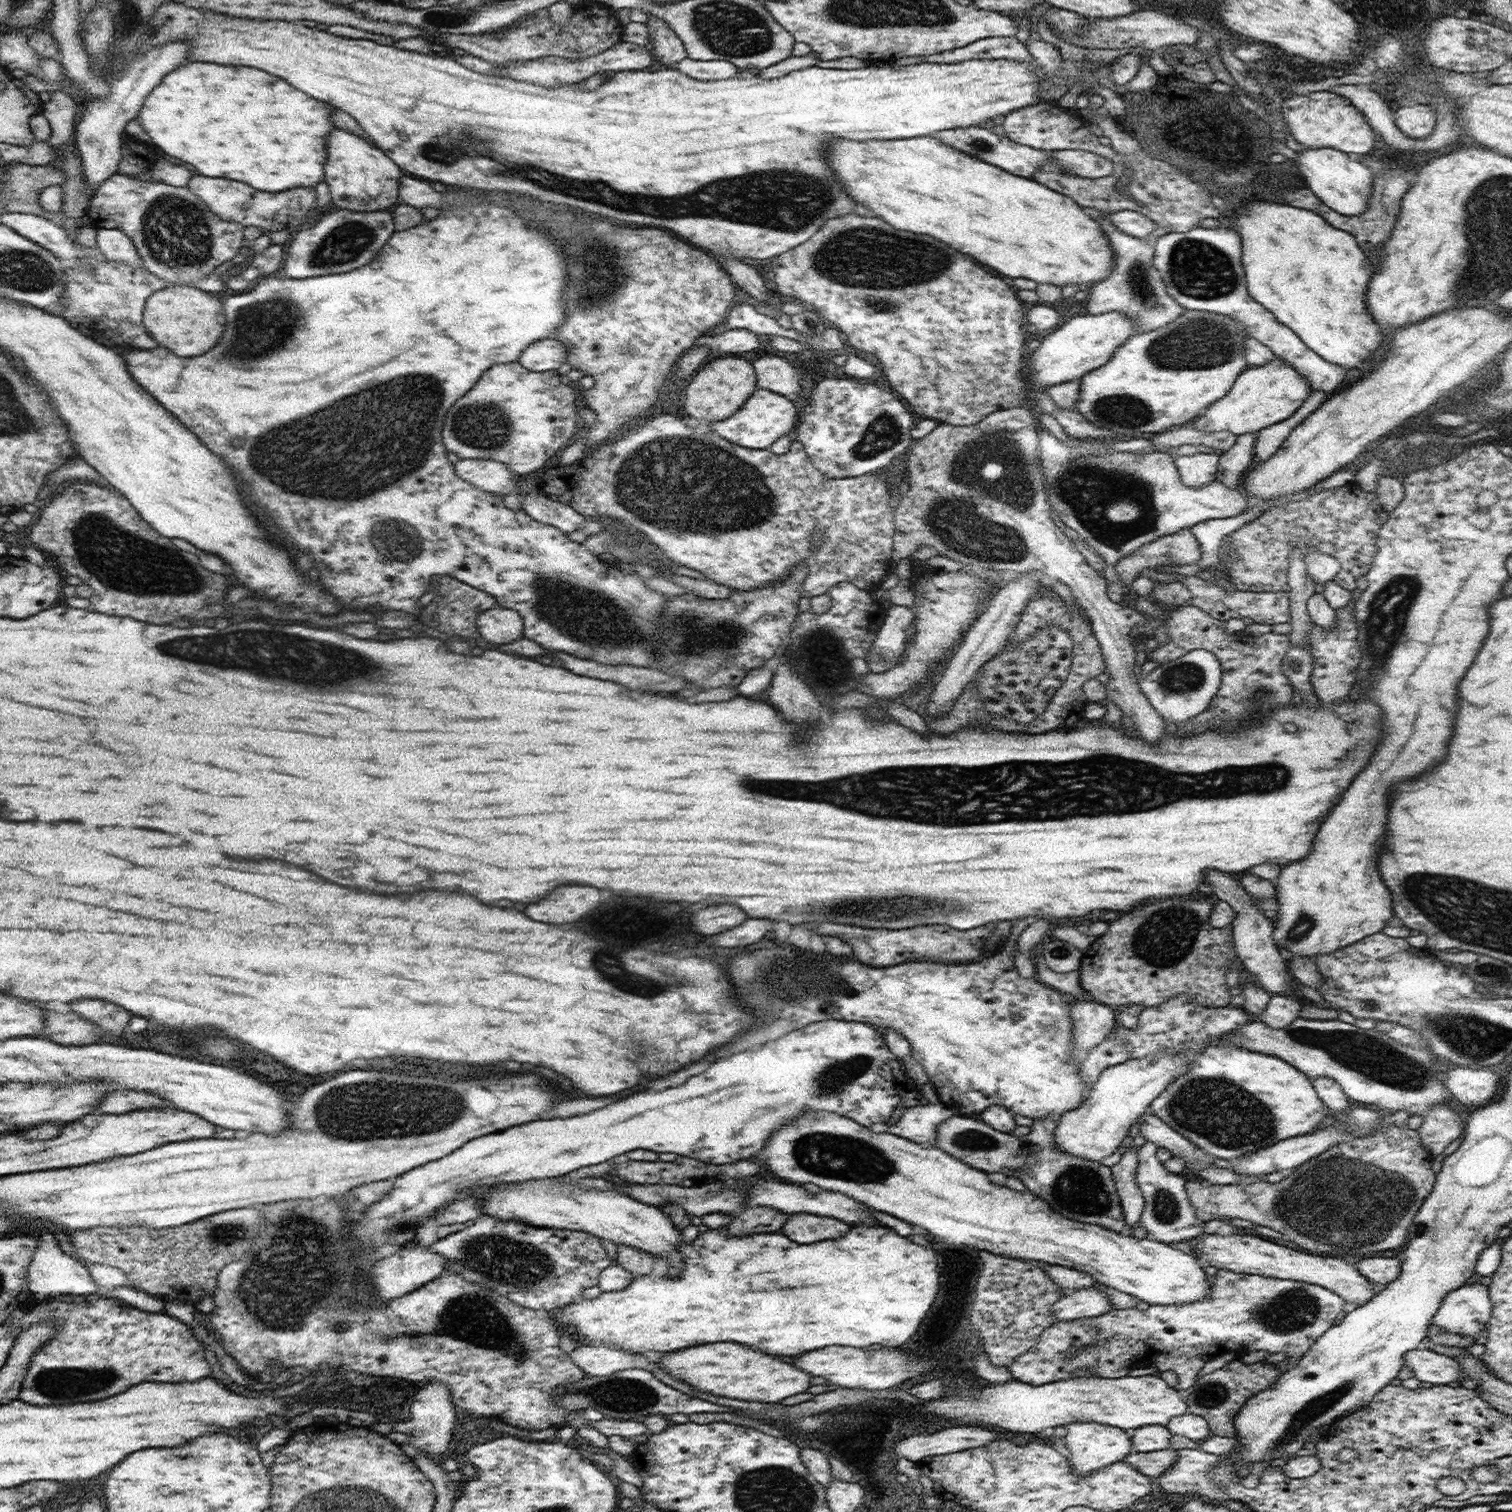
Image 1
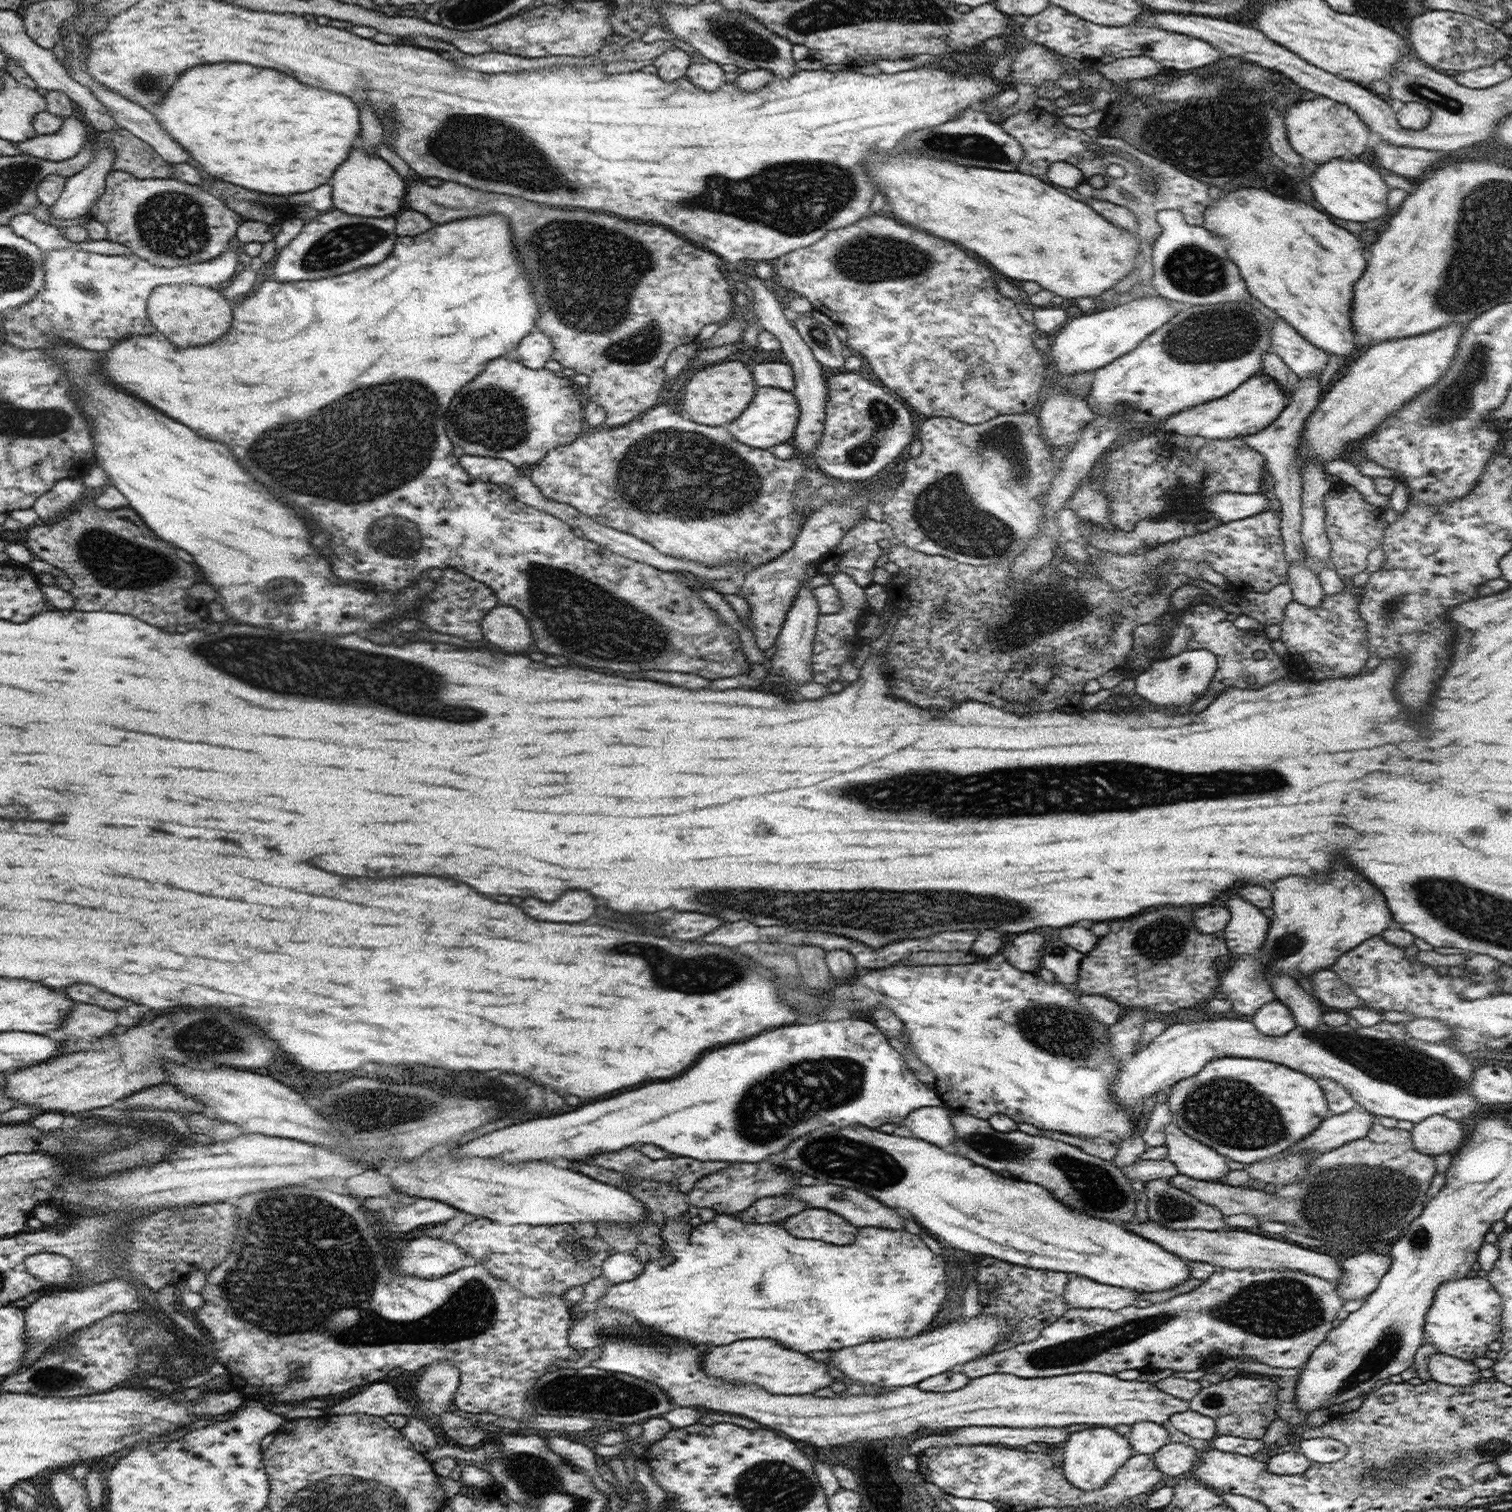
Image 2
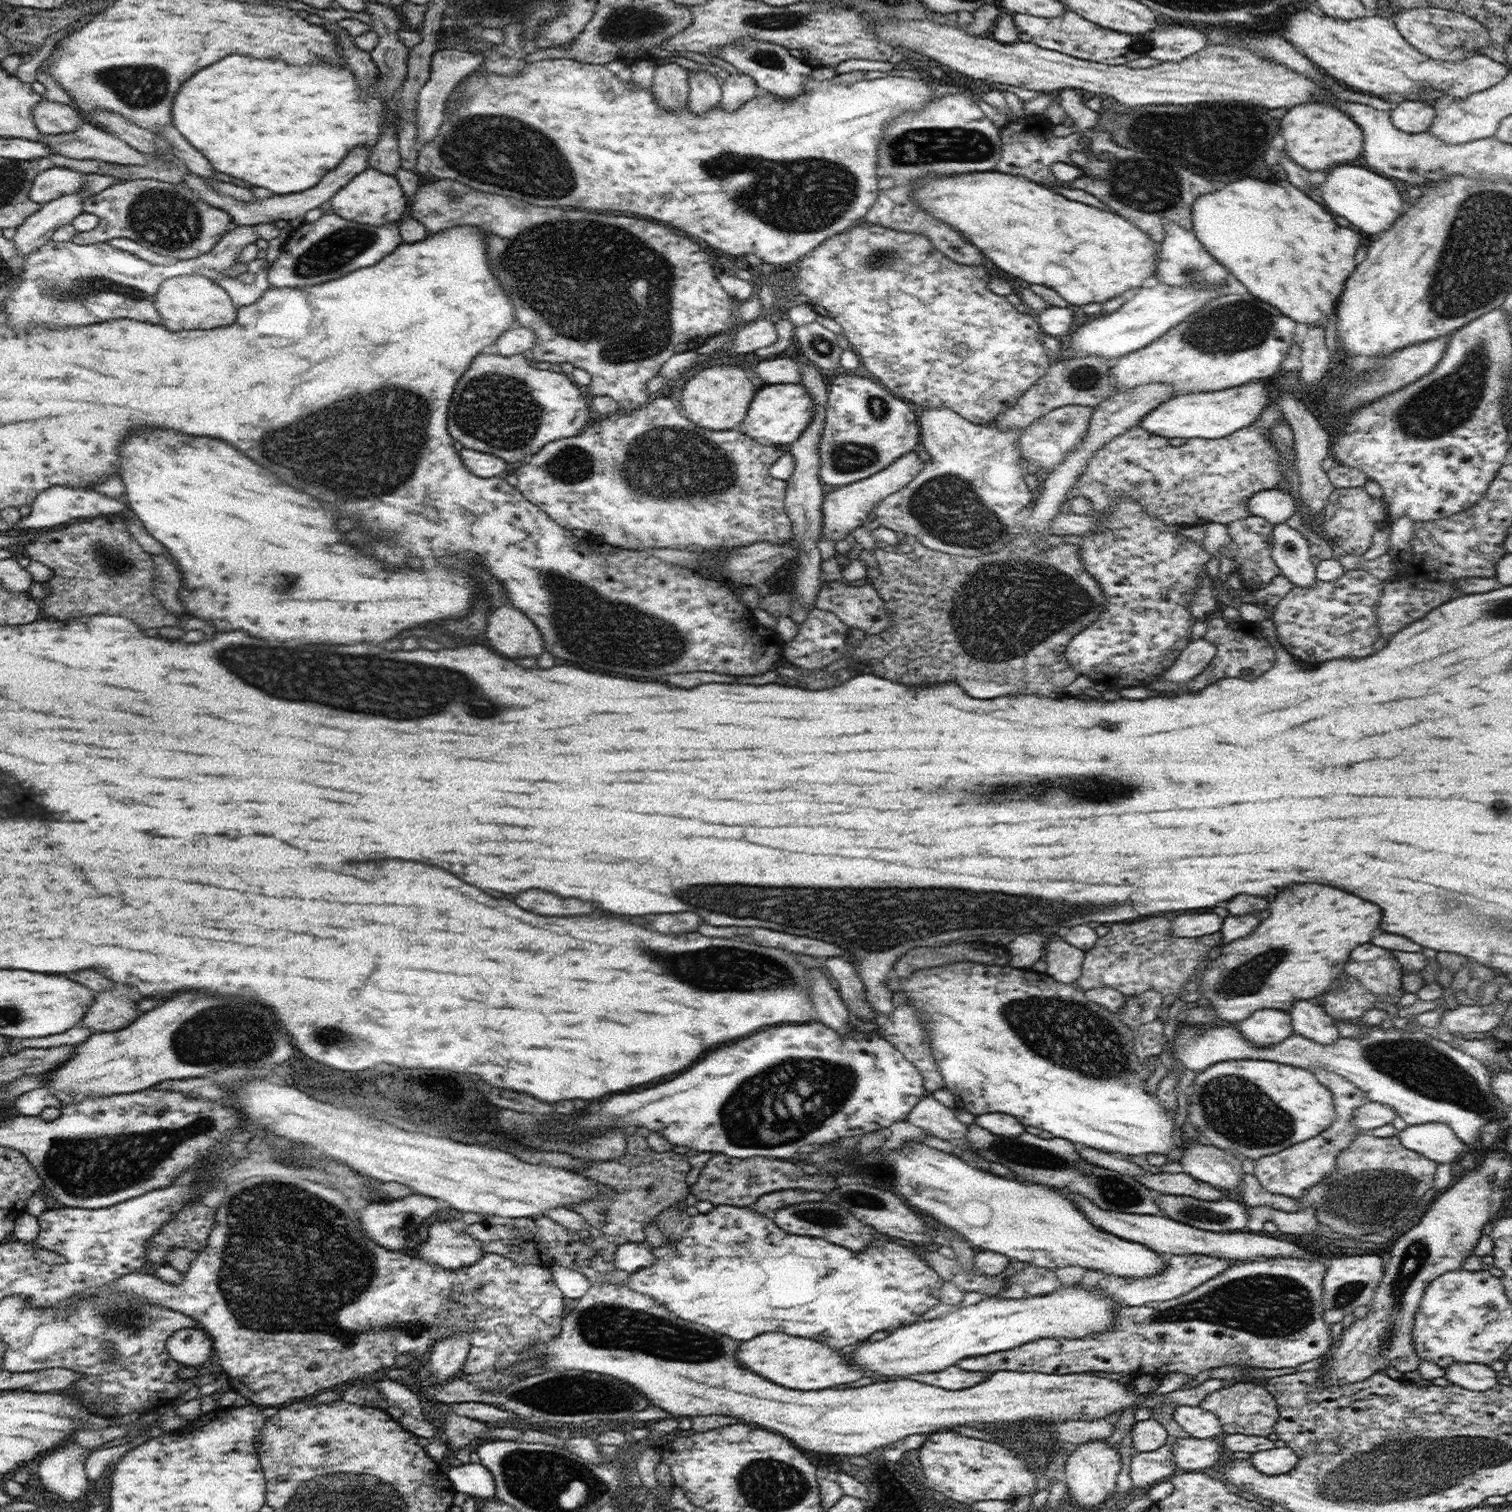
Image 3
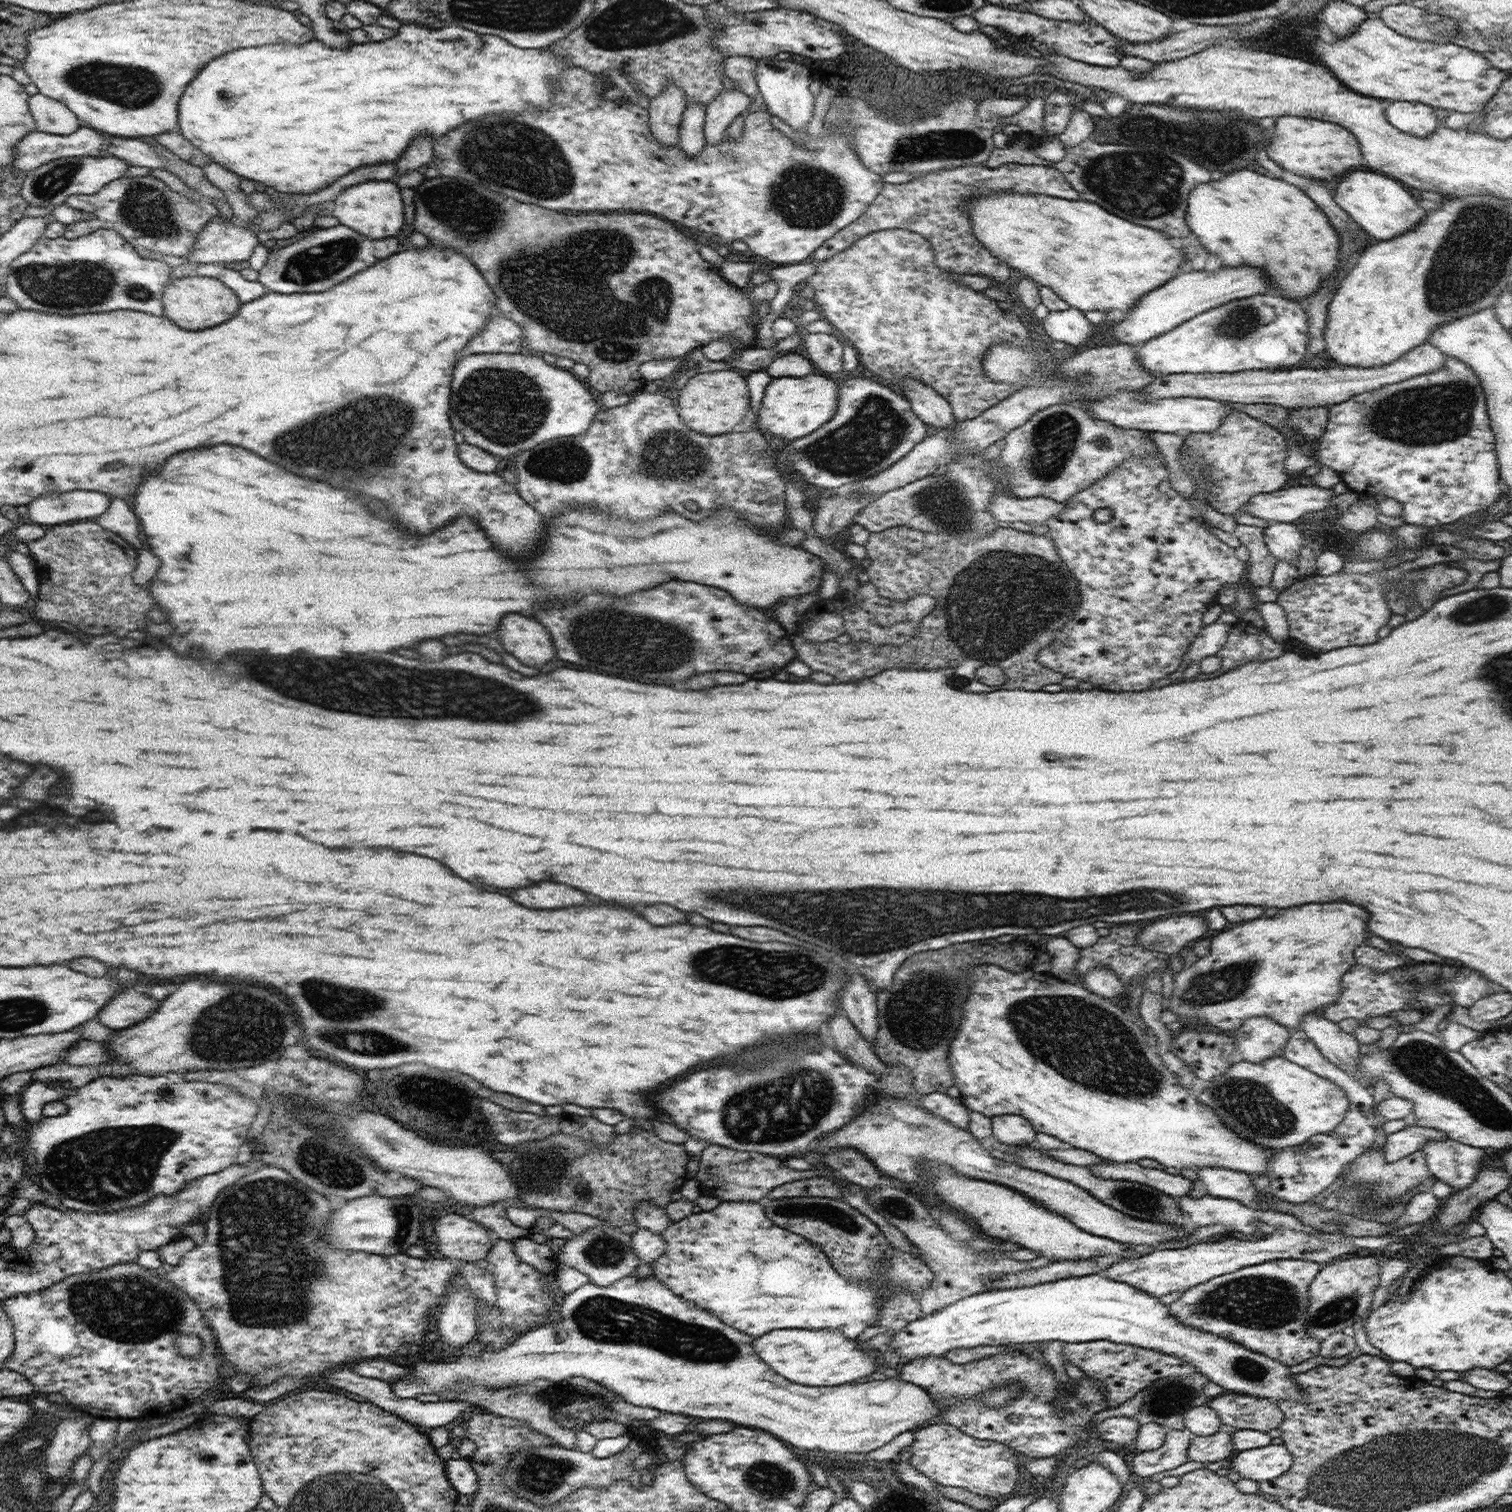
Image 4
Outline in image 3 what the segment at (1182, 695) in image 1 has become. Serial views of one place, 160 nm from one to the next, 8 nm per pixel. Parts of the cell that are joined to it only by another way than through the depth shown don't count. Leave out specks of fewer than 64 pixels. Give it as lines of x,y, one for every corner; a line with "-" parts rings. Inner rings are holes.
1205,638
1191,640
1172,666
1160,676
1161,680
1192,684
1216,656
1216,646

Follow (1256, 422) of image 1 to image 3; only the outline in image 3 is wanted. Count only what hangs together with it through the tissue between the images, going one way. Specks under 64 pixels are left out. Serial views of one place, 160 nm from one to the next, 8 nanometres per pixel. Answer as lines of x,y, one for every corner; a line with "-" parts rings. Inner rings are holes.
1260,382
1246,383
1214,392
1192,392
1172,396
1161,402
1141,420
1140,426
1152,434
1165,436
1167,439
1194,437
1219,439
1255,424
1269,403
1270,392

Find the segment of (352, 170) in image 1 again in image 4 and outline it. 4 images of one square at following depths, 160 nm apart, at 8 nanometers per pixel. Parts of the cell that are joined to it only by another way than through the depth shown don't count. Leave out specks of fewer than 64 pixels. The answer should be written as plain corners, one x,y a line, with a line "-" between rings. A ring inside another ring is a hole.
369,180
346,188
334,201
333,216
340,223
371,239
383,239
399,234
405,222
401,190
392,180

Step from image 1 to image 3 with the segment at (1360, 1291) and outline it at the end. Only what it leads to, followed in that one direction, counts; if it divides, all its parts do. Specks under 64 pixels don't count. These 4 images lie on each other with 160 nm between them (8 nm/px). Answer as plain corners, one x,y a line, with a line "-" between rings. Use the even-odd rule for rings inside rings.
1068,1192
1067,1194
1073,1200
1073,1203
1076,1203
1080,1210
1092,1221
1092,1224
1120,1238
1144,1244
1145,1247
1151,1248
1154,1252
1162,1255
1205,1254
1206,1256
1225,1258
1231,1262
1257,1260
1266,1256
1268,1258
1275,1258
1276,1256
1299,1257
1308,1260
1313,1260
1316,1257
1314,1253
1308,1252
1308,1250
1300,1248
1292,1242
1279,1239
1278,1235
1259,1235
1258,1232
1255,1233
1250,1230
1227,1231
1226,1233
1212,1232
1176,1222
1176,1220
1172,1220
1166,1215
1137,1215
1102,1210
1081,1194
1075,1194
1075,1192

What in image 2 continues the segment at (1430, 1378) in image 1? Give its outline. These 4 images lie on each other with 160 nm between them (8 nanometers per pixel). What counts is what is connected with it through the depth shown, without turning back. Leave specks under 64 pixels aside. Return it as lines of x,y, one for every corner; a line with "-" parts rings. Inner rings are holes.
1435,1353
1427,1357
1427,1362
1431,1378
1444,1384
1470,1386
1480,1379
1481,1370
1473,1361

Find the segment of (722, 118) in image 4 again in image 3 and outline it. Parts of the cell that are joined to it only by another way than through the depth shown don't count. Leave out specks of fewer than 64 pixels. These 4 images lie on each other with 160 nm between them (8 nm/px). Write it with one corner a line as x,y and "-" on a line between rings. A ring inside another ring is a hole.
746,74
730,75
721,85
723,93
718,105
726,112
738,110
745,102
762,93
756,82

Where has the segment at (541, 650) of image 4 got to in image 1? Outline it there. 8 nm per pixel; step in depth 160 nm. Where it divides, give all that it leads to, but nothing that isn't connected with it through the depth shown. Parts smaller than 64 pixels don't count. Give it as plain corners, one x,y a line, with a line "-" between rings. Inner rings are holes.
496,606
477,616
481,636
496,644
508,644
523,636
523,620
519,612

